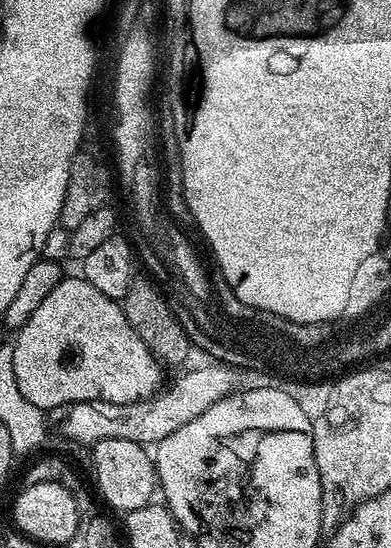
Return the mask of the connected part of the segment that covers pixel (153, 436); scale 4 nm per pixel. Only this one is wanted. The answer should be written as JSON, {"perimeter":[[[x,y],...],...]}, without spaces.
{"perimeter":[[[203,370],[203,372],[197,371],[197,374],[188,374],[184,371],[170,386],[169,392],[158,391],[152,399],[142,399],[136,403],[135,408],[126,409],[124,412],[114,412],[95,402],[68,402],[62,406],[54,406],[48,411],[47,418],[52,429],[54,426],[63,437],[70,438],[71,441],[78,442],[85,448],[92,448],[99,440],[116,438],[126,438],[132,443],[153,446],[169,436],[171,432],[178,431],[184,424],[190,423],[211,404],[225,398],[231,393],[229,386],[231,386],[231,376],[227,372]]]}

